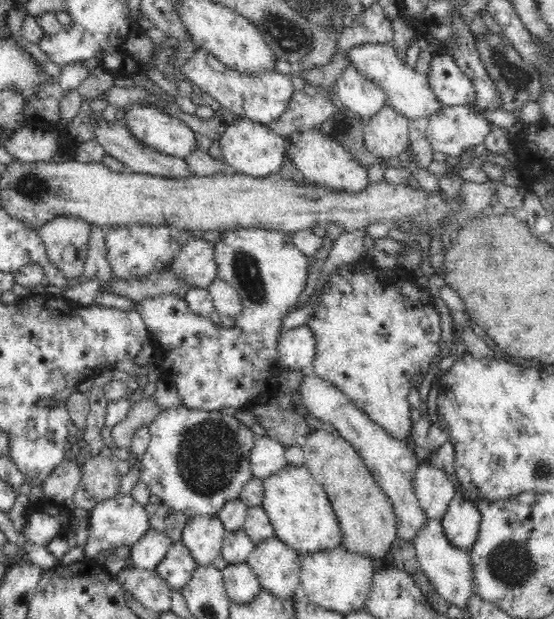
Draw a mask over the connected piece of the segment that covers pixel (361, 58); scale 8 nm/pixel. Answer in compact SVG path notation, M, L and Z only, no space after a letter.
M365 43L347 50L349 63L368 81L379 86L387 96L385 106L395 108L409 120L429 118L443 106L430 88L428 76L418 74L396 55L391 44Z

